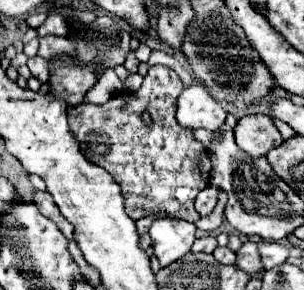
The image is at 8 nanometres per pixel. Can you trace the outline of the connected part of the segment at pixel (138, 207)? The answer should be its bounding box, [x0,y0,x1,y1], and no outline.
[69,66,211,222]

